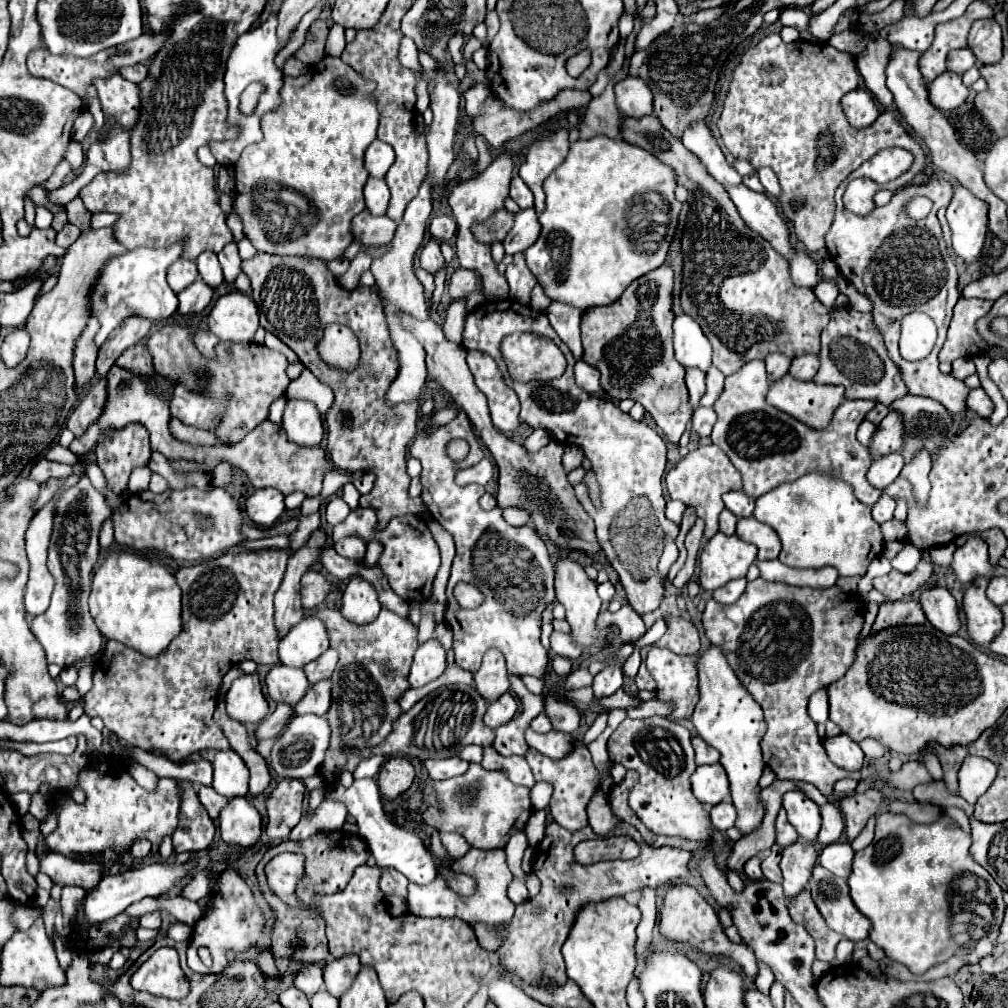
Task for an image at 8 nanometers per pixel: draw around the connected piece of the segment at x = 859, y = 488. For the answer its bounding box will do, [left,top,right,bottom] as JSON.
[711,361,881,507]

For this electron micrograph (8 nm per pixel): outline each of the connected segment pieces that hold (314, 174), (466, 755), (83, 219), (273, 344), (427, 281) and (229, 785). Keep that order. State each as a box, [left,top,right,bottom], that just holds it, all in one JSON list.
[[233,57,377,261],[459,745,483,763],[67,197,91,231],[265,333,299,363],[415,267,435,295],[213,749,249,799]]

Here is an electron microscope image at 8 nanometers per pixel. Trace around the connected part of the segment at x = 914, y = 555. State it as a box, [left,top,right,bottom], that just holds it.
[891,541,921,573]

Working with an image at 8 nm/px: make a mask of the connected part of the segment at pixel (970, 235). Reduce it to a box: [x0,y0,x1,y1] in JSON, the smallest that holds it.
[947,185,987,267]

